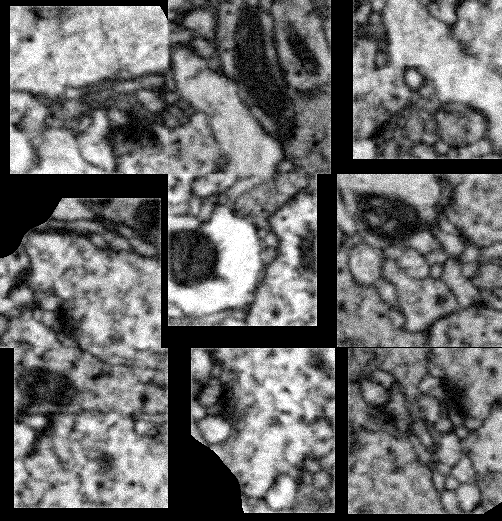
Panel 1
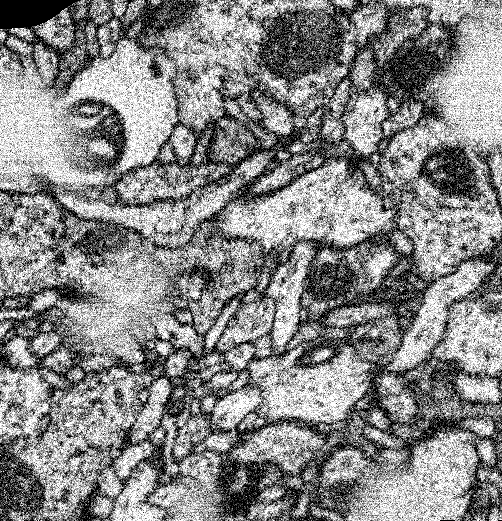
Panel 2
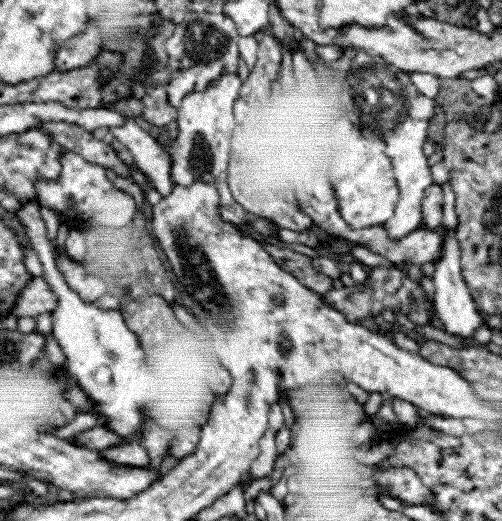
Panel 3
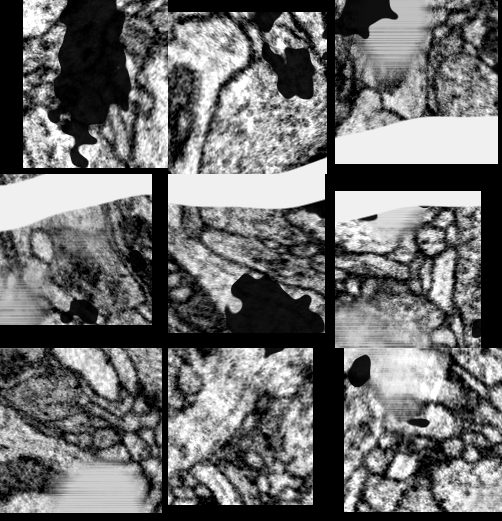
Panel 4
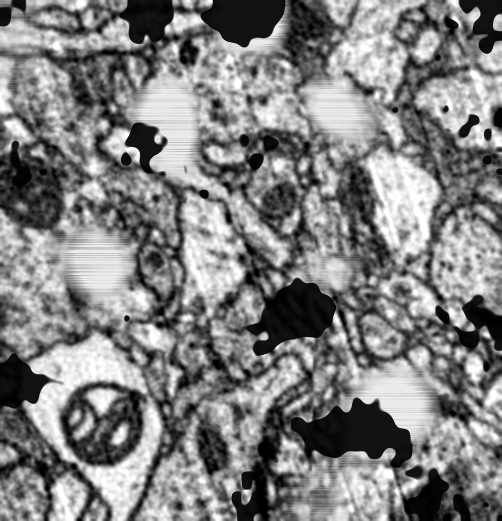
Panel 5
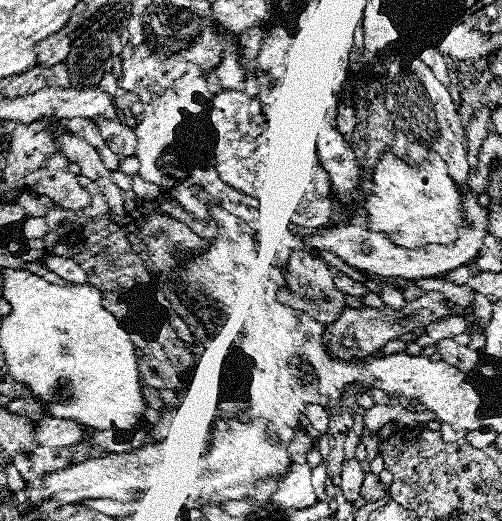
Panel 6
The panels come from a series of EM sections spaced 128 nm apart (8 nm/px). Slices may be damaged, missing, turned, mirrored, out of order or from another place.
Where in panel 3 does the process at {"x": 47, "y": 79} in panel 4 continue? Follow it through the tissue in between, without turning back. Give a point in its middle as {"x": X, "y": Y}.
{"x": 74, "y": 140}

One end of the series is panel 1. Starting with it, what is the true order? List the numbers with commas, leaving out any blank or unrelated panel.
1, 5, 2, 6, 3, 4

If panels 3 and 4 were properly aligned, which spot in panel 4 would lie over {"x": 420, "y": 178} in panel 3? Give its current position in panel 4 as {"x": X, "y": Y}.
{"x": 425, "y": 230}

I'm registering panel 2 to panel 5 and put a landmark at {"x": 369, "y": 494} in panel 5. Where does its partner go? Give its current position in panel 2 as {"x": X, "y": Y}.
{"x": 15, "y": 409}

